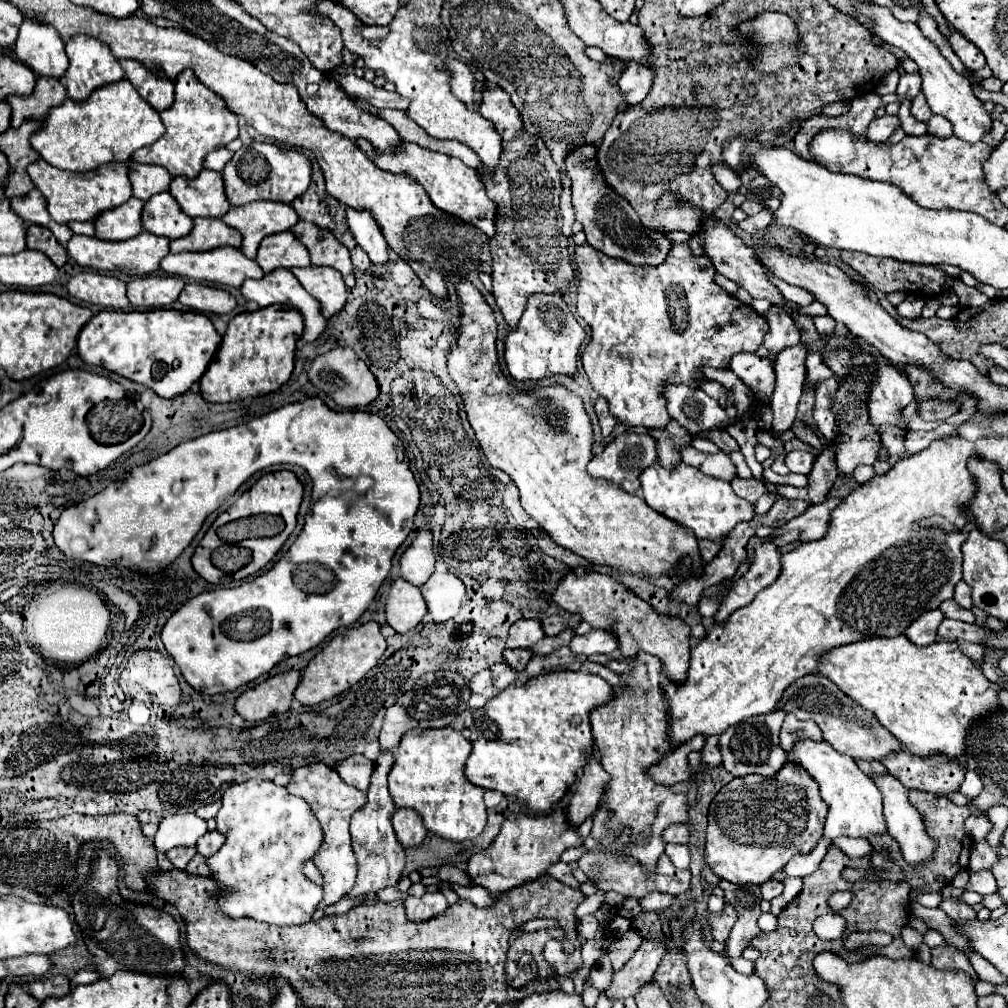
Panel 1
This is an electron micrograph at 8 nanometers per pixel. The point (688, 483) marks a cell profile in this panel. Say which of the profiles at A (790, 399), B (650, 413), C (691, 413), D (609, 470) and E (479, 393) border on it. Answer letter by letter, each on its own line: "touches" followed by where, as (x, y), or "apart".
A: apart
B: apart
C: apart
D: touches (640, 475)
E: touches (668, 517)

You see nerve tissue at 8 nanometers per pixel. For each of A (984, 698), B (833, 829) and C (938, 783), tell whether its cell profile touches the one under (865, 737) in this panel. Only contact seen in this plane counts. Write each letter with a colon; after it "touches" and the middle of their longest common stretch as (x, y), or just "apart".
A: touches (865, 708)
B: touches (839, 751)
C: touches (893, 754)

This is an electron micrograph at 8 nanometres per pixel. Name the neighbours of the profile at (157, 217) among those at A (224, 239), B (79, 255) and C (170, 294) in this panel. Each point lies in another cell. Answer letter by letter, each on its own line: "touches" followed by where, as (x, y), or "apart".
A: touches (185, 235)
B: touches (156, 234)
C: apart

